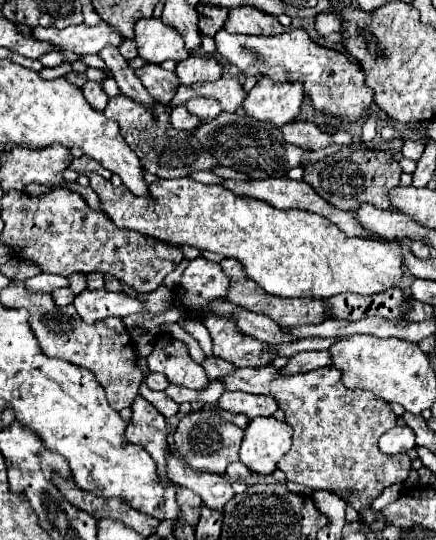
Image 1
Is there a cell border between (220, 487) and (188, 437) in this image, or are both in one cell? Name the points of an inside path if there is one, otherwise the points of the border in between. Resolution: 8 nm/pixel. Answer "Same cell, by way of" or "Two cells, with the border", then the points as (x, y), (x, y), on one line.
Two cells, with the border (173, 453), (181, 456), (184, 459), (184, 464), (187, 464), (188, 468), (194, 469), (194, 472), (206, 471), (207, 473), (219, 475), (225, 474)

